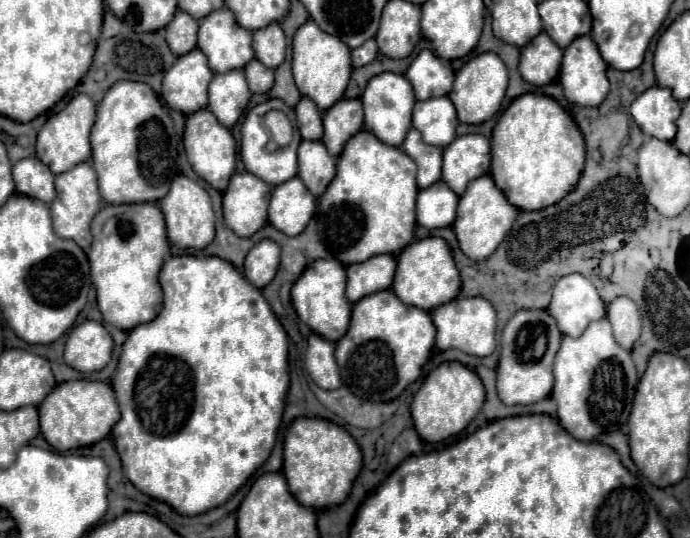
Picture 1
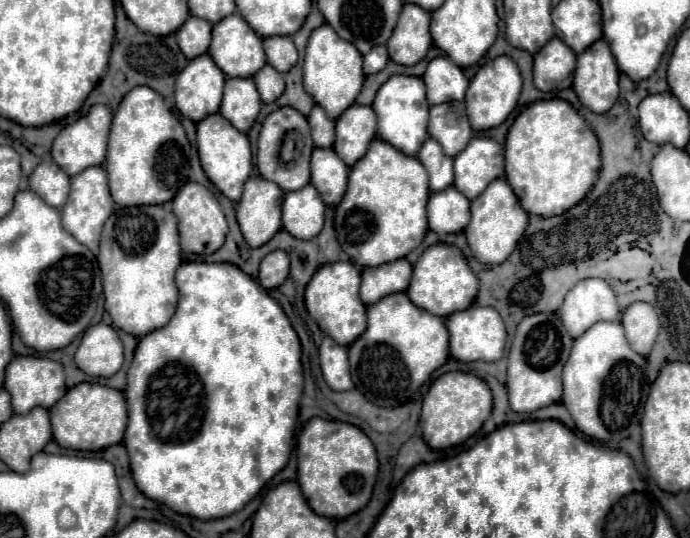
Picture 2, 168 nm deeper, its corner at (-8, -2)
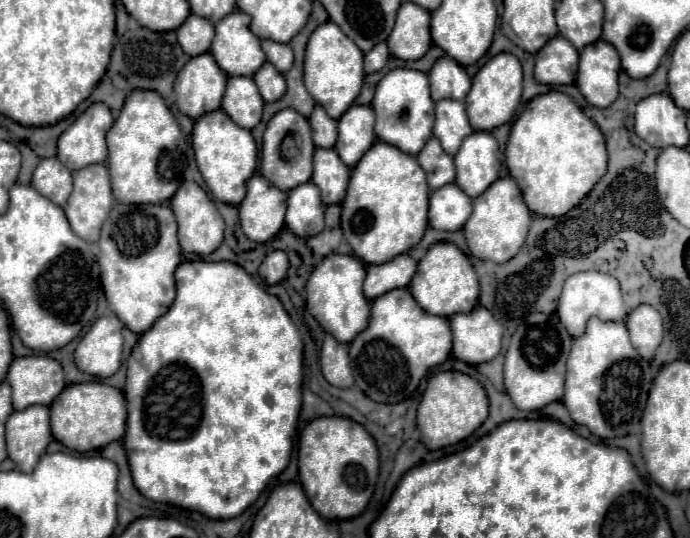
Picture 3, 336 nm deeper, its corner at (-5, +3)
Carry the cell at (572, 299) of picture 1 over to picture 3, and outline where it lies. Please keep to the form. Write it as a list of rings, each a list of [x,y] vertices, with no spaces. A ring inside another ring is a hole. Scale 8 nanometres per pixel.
[[[584,271],[584,273],[574,273],[566,279],[556,313],[558,313],[560,321],[566,325],[566,331],[572,337],[578,337],[584,333],[586,321],[592,315],[602,321],[624,321],[626,319],[626,305],[620,295],[620,285],[614,277],[600,273],[600,271]]]

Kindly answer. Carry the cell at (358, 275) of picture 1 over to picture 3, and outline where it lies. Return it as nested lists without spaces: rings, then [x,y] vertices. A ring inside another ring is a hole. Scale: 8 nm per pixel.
[[[406,253],[382,265],[368,265],[366,281],[364,281],[364,295],[372,301],[380,297],[382,293],[388,293],[390,289],[408,287],[410,277],[414,275],[414,269],[416,269],[416,261]]]

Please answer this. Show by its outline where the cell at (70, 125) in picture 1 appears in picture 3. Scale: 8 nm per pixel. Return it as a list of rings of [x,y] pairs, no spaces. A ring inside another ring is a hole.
[[[92,103],[60,137],[58,159],[70,169],[106,161],[106,131],[114,123],[104,103]]]

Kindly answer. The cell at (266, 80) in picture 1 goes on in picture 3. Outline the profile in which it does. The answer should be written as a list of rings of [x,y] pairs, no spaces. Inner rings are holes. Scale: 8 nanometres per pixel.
[[[264,63],[262,69],[258,69],[258,73],[254,75],[254,81],[256,81],[264,101],[276,101],[286,91],[284,75],[272,63]]]

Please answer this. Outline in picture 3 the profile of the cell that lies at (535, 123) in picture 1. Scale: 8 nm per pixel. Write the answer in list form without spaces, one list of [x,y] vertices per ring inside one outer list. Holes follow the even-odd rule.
[[[550,91],[534,97],[514,121],[506,145],[506,165],[522,189],[530,211],[546,217],[562,217],[606,173],[604,135],[566,93]]]

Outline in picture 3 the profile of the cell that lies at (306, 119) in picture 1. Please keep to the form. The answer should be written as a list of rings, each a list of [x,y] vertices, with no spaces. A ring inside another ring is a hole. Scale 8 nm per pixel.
[[[316,105],[310,115],[310,127],[312,127],[312,139],[316,147],[334,147],[336,141],[336,121],[326,115],[326,111]]]

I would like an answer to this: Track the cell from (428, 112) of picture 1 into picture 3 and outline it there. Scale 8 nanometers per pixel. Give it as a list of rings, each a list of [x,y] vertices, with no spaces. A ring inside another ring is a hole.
[[[442,99],[434,107],[434,137],[440,139],[442,149],[446,153],[454,155],[458,151],[458,145],[472,133],[472,127],[466,117],[466,105],[464,101],[454,99]]]

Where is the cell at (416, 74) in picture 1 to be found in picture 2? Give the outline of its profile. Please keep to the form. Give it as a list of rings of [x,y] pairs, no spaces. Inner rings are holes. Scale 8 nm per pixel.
[[[447,56],[431,60],[423,74],[423,80],[431,106],[441,102],[461,102],[465,98],[465,90],[469,88],[469,80],[463,76],[461,68]]]

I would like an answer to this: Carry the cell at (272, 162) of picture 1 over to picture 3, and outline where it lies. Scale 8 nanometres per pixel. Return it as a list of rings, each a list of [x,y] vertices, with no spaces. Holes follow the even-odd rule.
[[[282,109],[278,111],[266,125],[264,139],[262,139],[262,163],[260,171],[262,175],[272,183],[278,185],[278,189],[294,189],[294,185],[302,185],[310,181],[310,157],[314,155],[314,143],[312,143],[312,131],[308,125],[308,119],[296,113],[294,109]]]

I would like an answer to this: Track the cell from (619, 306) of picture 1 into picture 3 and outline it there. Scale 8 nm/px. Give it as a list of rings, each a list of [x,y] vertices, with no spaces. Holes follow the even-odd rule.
[[[638,305],[628,313],[626,327],[628,327],[634,349],[638,349],[638,355],[650,361],[662,341],[664,329],[662,329],[660,313],[650,305]]]

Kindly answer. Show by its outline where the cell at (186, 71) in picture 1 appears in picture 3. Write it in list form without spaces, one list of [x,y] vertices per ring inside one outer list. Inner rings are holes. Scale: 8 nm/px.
[[[210,53],[192,57],[180,69],[174,83],[178,109],[192,119],[202,117],[202,113],[220,109],[226,79],[228,75],[222,73]]]

